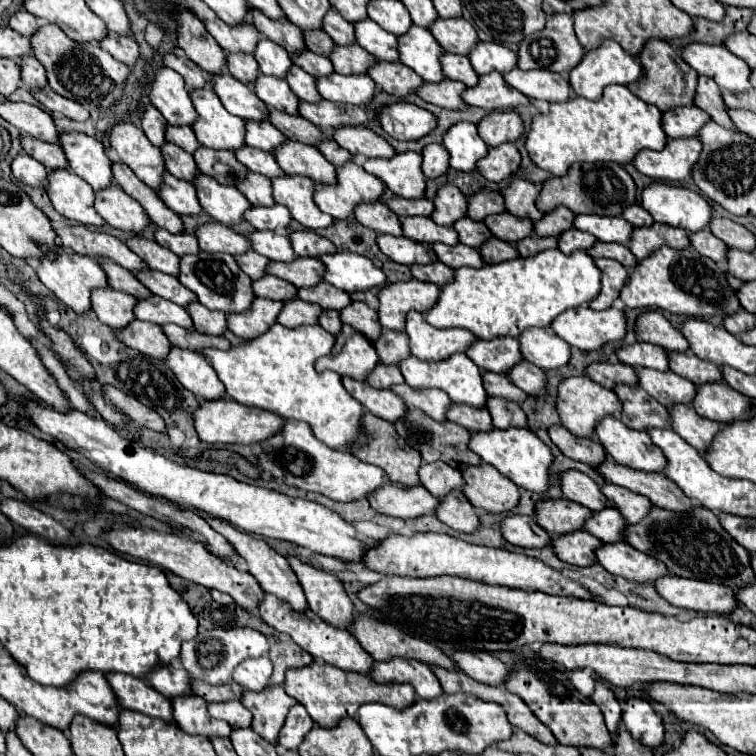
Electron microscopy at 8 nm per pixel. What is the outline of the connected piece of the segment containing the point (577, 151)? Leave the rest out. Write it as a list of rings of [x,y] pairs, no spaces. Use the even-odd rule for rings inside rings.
[[[606,87],[600,101],[574,97],[566,103],[552,103],[548,115],[536,115],[526,135],[530,159],[544,171],[562,177],[572,163],[632,163],[642,149],[662,151],[666,147],[662,111],[638,99],[628,87]]]

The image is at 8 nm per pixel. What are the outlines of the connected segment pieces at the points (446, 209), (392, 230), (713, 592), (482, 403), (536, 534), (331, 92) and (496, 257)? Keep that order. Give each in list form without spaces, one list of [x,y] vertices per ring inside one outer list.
[[[444,185],[438,189],[434,199],[432,221],[444,227],[452,227],[458,219],[464,219],[468,213],[468,197],[456,185]]]
[[[372,203],[372,205],[362,205],[356,207],[354,217],[364,225],[370,227],[376,233],[388,233],[388,235],[402,235],[402,223],[400,217],[386,205],[386,203]]]
[[[668,575],[666,579],[658,579],[654,587],[670,605],[682,609],[728,615],[738,607],[734,589],[700,579],[684,579]]]
[[[454,355],[454,359],[446,359],[446,363],[422,363],[420,359],[412,357],[404,359],[398,367],[406,383],[414,389],[442,389],[454,403],[464,403],[478,409],[486,407],[488,393],[482,385],[482,369],[472,359],[468,359],[468,355]]]
[[[510,515],[502,521],[502,535],[508,543],[520,547],[550,547],[552,537],[544,531],[534,517]]]
[[[330,75],[326,79],[316,79],[318,93],[336,103],[350,103],[350,105],[368,105],[376,97],[376,83],[364,77],[350,77],[350,75]]]
[[[490,239],[486,241],[480,249],[478,249],[484,257],[486,263],[502,263],[502,261],[510,261],[510,259],[518,259],[518,251],[512,243],[506,243],[506,241],[500,241],[500,239]]]

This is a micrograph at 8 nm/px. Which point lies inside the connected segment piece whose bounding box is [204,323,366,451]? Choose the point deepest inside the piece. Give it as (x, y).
(275, 372)

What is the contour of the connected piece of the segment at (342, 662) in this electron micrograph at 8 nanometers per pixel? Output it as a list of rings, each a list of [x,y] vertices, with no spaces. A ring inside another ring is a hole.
[[[266,595],[266,599],[262,601],[262,607],[260,607],[260,617],[274,629],[288,633],[294,639],[294,643],[298,647],[302,647],[304,651],[308,651],[314,659],[322,659],[324,663],[330,663],[344,671],[356,671],[356,673],[364,673],[364,675],[368,675],[372,671],[374,659],[370,653],[366,653],[362,649],[362,645],[356,641],[356,637],[350,635],[348,631],[336,631],[336,627],[330,627],[328,623],[318,619],[318,615],[314,615],[312,611],[298,613],[288,603],[280,601],[278,597]]]

